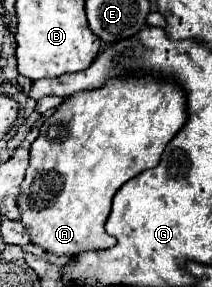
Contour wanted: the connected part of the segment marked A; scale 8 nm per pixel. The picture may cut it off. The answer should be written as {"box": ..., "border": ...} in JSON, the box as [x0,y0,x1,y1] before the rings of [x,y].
{"box":[17,77,185,257],"border":[[[155,77],[113,79],[101,89],[81,91],[65,99],[57,111],[43,121],[39,137],[31,145],[29,167],[17,197],[21,223],[25,225],[31,243],[39,245],[47,253],[67,257],[113,247],[117,239],[105,233],[105,221],[111,211],[113,195],[131,177],[159,163],[165,145],[183,127],[185,119],[183,91],[173,81]]]}

